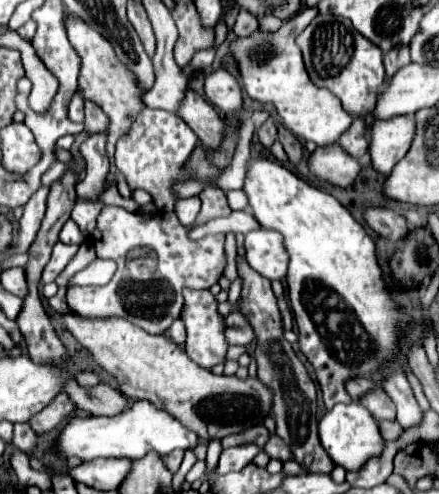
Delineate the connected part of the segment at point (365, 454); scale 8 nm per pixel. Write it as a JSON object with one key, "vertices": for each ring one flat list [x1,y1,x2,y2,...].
{"vertices":[[357,401,349,405,335,405,325,417,319,421,319,439,335,465,345,467,347,471,359,471,371,457,381,457,385,449,385,441,379,433,379,425,375,417]]}

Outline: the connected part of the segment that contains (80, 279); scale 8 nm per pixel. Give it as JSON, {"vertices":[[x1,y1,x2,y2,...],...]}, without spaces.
{"vertices":[[95,259,87,269,79,271,77,275,73,275,71,285,105,285,107,281,111,281,115,271,117,271,117,263,115,261]]}

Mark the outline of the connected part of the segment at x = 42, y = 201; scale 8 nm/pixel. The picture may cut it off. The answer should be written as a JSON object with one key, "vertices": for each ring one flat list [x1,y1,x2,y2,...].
{"vertices":[[39,187,39,191,35,191,35,195,31,195,31,199,25,203,25,211,19,221,19,241,13,247,17,253,27,251,35,241,41,221,45,217,47,195,49,195,49,187]]}

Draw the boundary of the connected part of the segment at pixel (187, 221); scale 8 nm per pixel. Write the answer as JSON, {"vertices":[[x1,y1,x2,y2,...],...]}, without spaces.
{"vertices":[[189,197,189,199,175,199,175,213,183,225,191,225,199,213,201,201,199,197]]}

